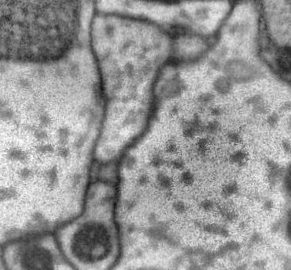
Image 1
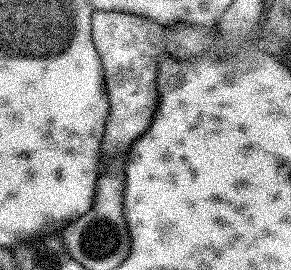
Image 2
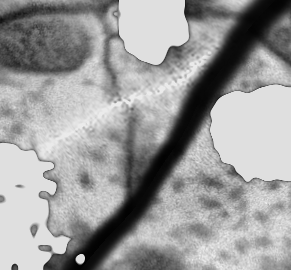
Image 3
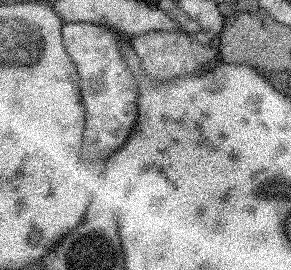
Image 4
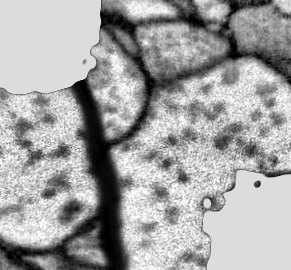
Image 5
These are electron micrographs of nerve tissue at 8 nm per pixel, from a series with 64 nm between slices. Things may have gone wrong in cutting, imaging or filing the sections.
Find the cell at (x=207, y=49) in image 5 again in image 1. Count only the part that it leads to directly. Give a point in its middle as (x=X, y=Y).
(x=186, y=47)

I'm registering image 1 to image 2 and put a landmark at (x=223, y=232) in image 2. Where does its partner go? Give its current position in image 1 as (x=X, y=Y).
(x=215, y=239)

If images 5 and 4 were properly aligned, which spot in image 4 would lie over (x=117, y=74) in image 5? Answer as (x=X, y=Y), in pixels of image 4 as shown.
(x=113, y=83)

